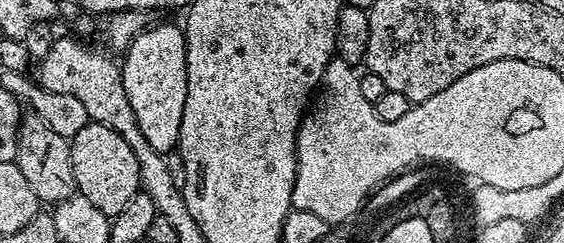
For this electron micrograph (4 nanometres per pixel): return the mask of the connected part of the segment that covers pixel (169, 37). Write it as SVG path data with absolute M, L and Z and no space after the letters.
M172 23L149 26L122 55L120 68L126 101L134 109L134 117L142 135L154 149L175 152L180 146L182 109L186 109L186 41L184 32Z

